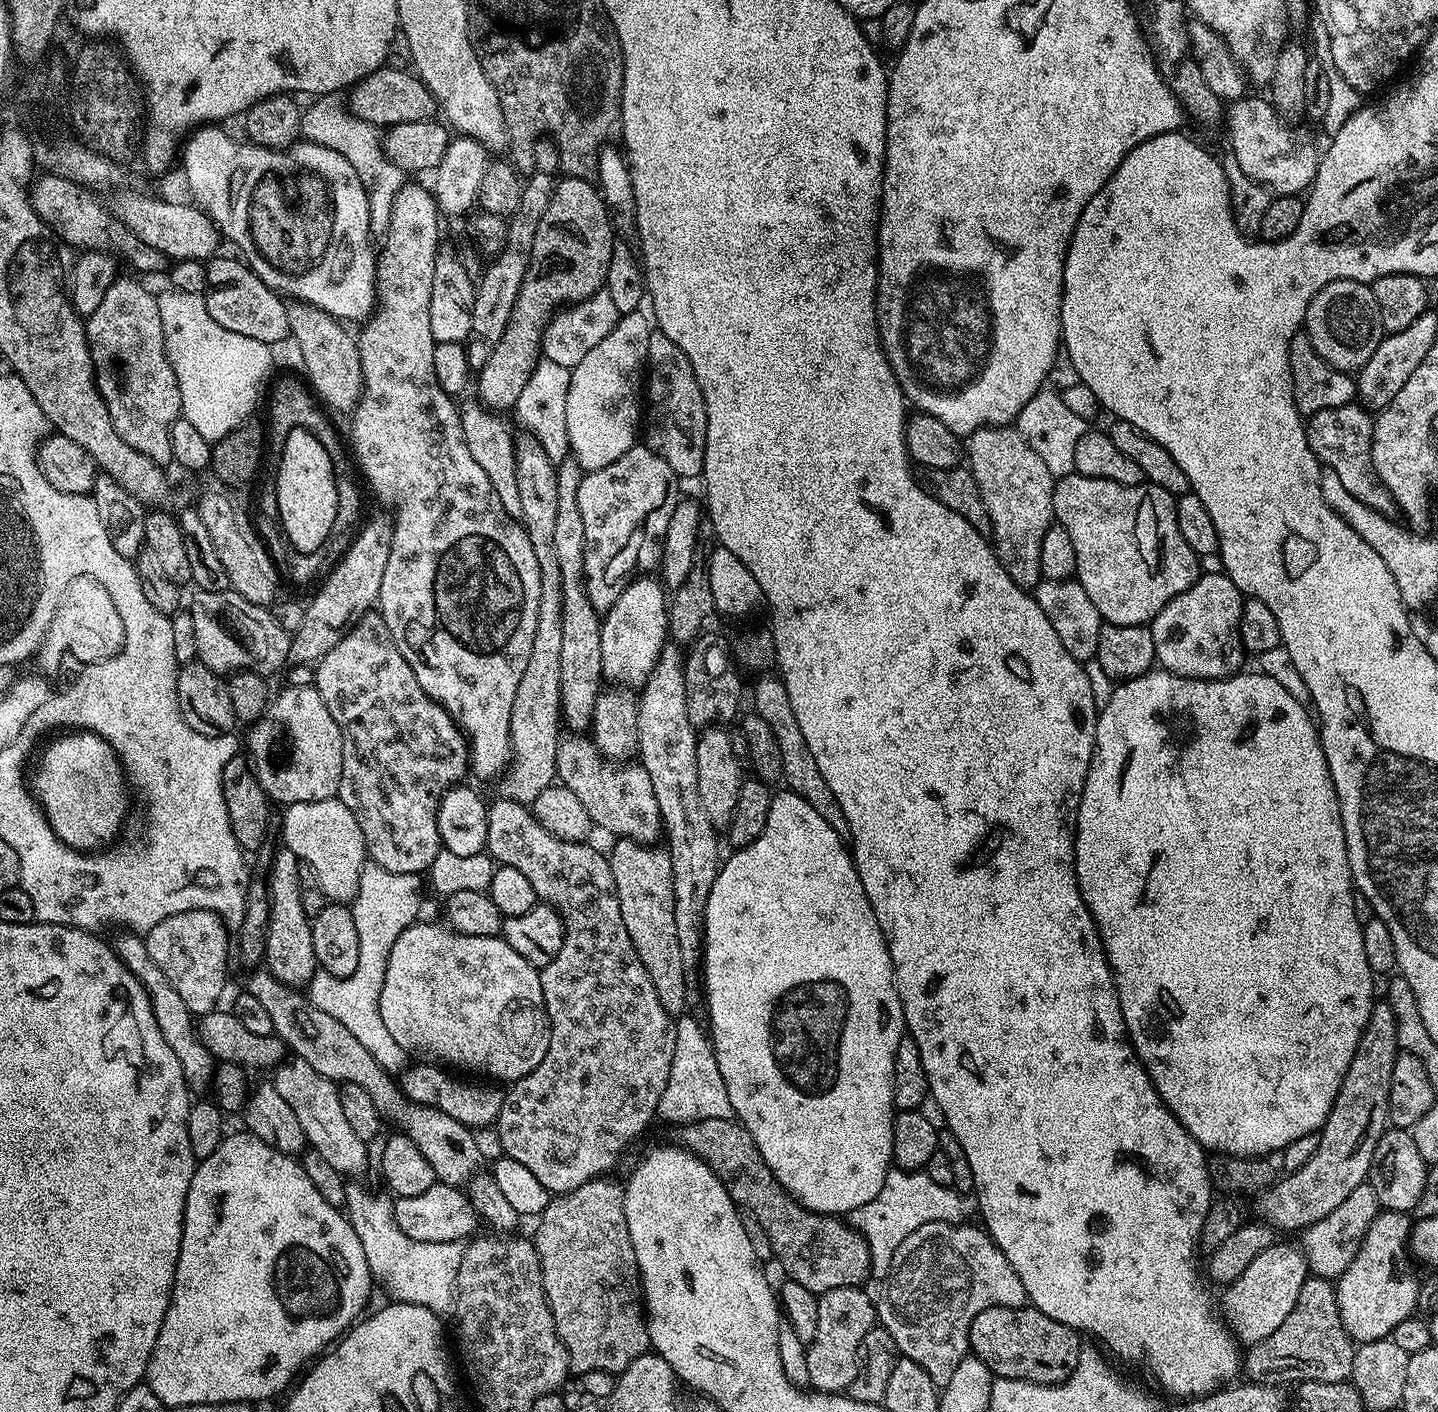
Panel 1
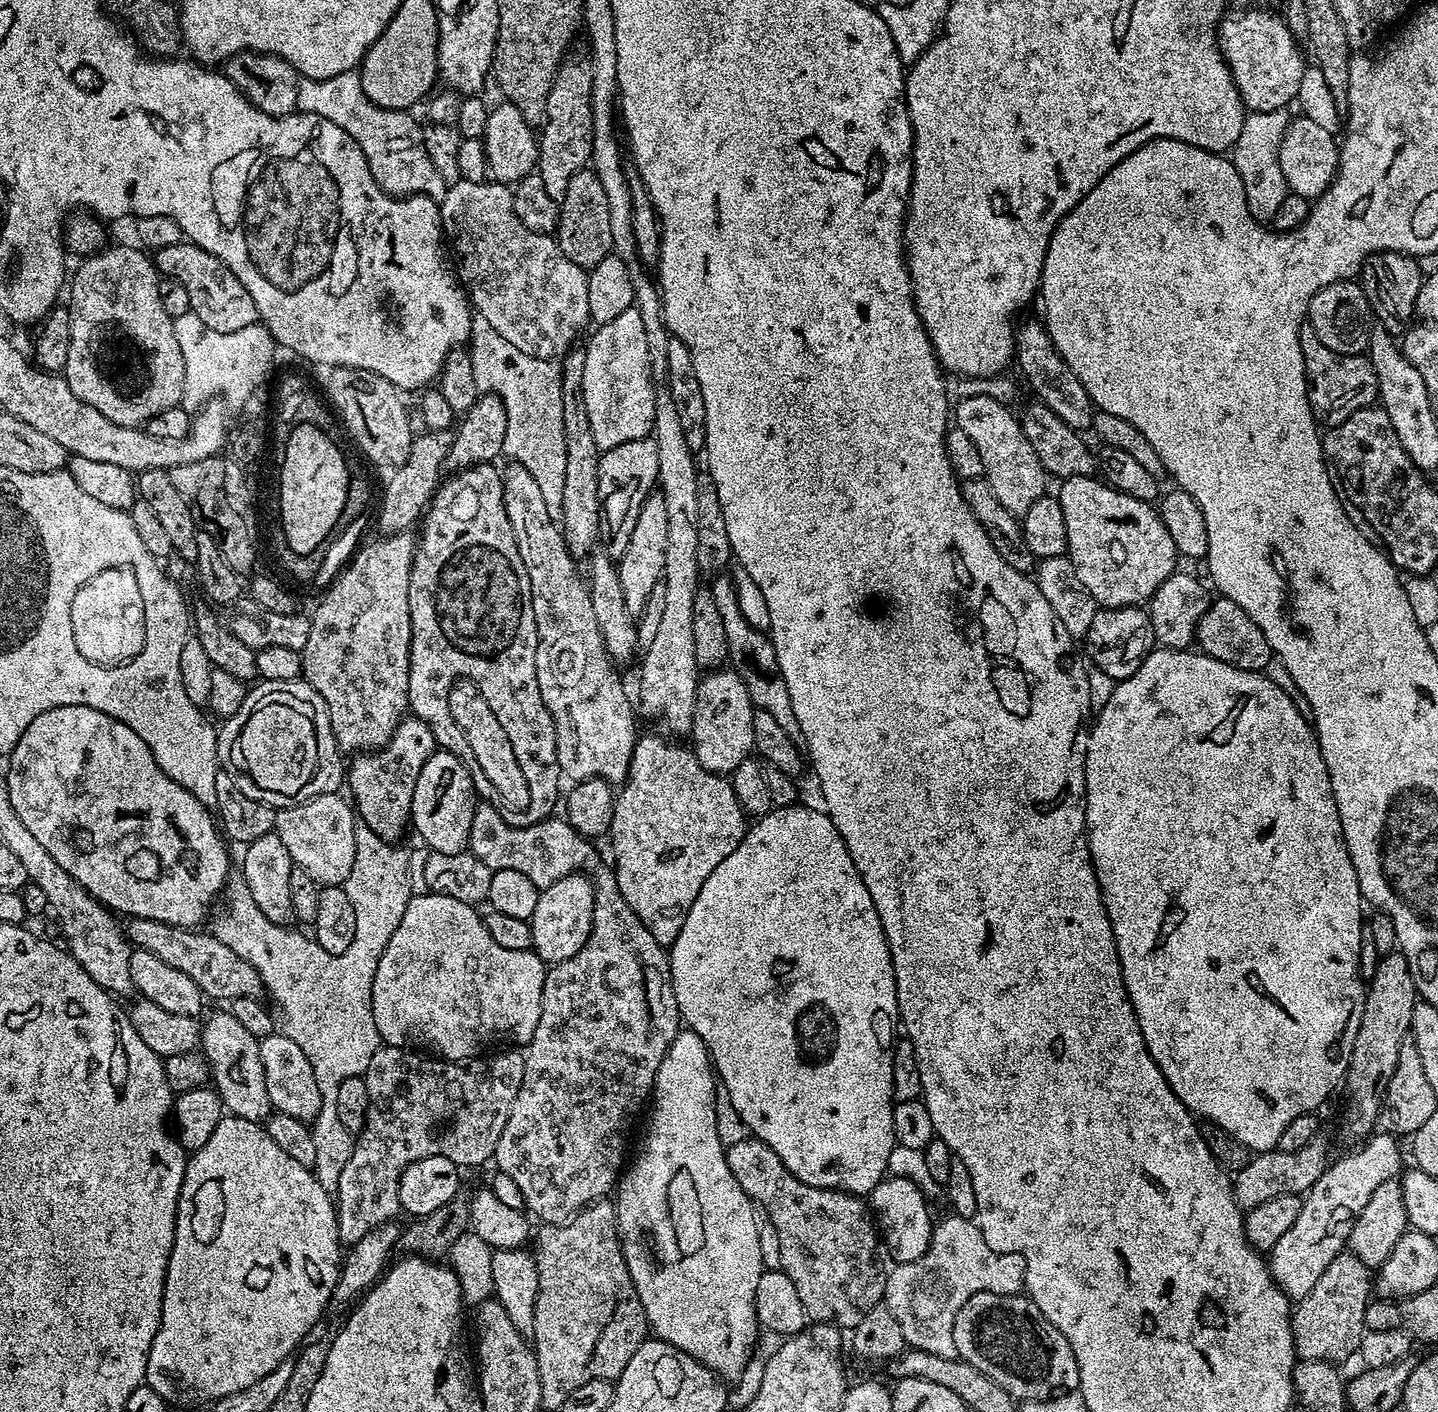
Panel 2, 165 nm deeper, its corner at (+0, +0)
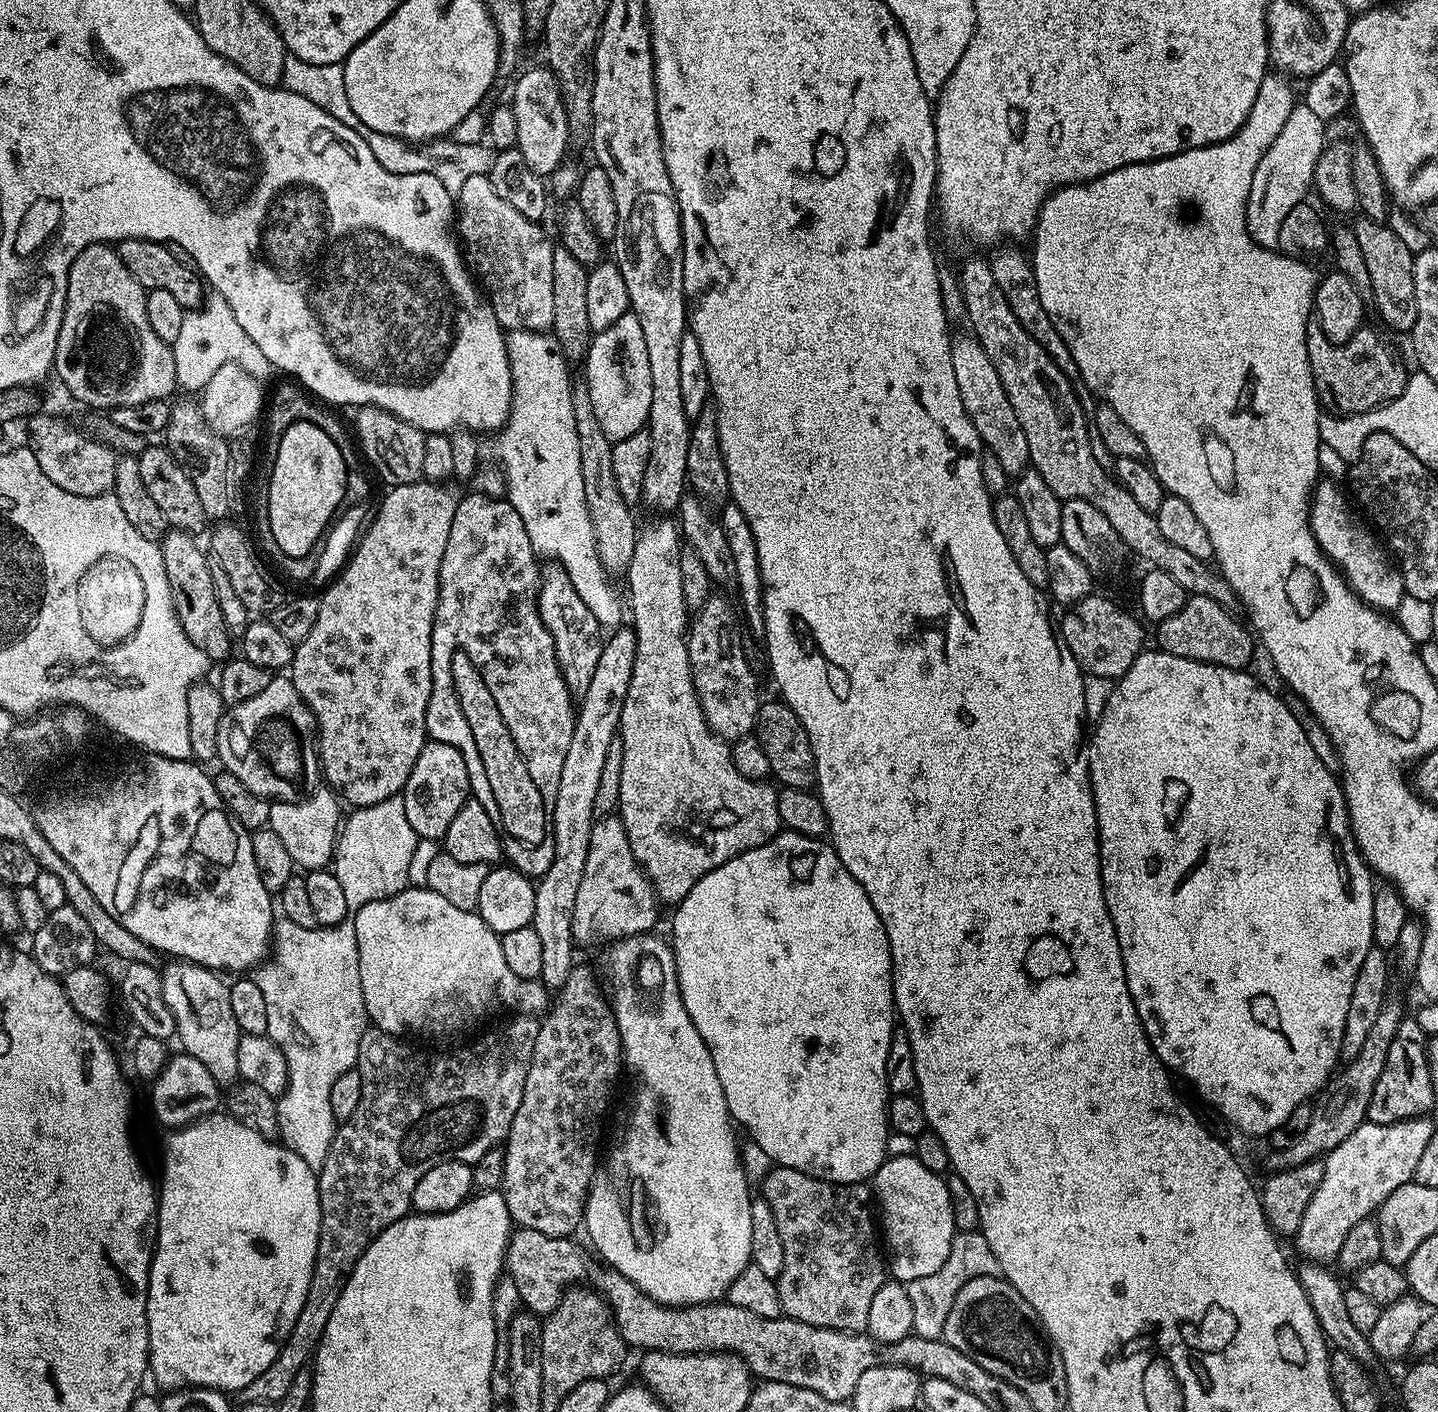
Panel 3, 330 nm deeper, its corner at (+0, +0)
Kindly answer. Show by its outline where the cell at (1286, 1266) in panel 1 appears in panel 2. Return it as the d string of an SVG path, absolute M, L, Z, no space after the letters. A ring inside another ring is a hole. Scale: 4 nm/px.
M1373 1134L1361 1144L1364 1144L1361 1148L1346 1153L1341 1160L1333 1159L1324 1169L1318 1182L1314 1182L1314 1186L1303 1197L1302 1211L1294 1226L1290 1226L1290 1230L1278 1238L1267 1257L1273 1284L1277 1284L1293 1301L1299 1302L1306 1294L1310 1294L1318 1278L1322 1278L1326 1266L1334 1262L1339 1252L1345 1251L1356 1216L1362 1214L1374 1190L1378 1190L1382 1182L1395 1180L1401 1175L1397 1137Z

